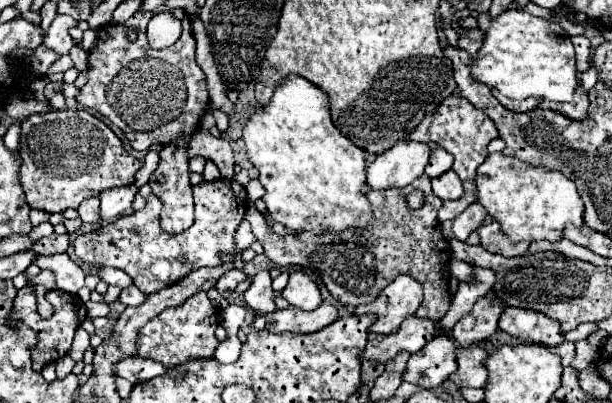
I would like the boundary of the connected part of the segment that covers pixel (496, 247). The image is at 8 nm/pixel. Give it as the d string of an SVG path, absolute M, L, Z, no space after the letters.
M491 222L487 226L481 226L479 230L481 236L481 246L489 252L501 254L501 256L523 256L529 248L529 242L511 242L499 228L497 222Z

